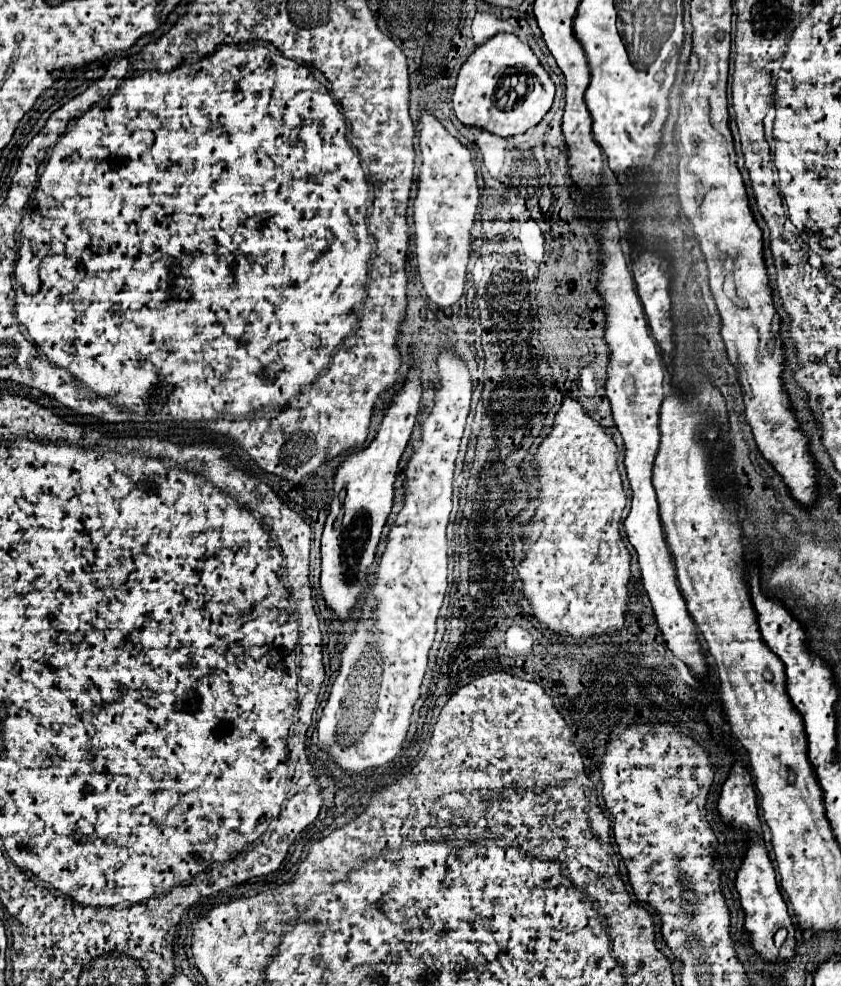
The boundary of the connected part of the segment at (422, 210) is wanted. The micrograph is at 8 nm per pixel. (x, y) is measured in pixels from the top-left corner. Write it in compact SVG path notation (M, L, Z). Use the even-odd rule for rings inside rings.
M427 111L419 119L419 187L415 197L415 253L417 271L425 295L437 305L455 305L465 287L465 271L471 253L469 233L479 205L479 183L469 149L459 143Z

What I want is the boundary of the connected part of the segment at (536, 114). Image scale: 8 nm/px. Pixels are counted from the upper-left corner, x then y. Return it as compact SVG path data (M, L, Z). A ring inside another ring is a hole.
M497 33L479 45L463 63L453 91L453 109L467 127L481 127L499 137L511 137L535 127L551 109L555 85L537 55L517 35Z

